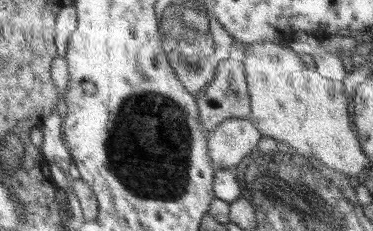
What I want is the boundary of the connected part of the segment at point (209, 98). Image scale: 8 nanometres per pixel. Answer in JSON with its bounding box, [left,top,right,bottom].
[195,58,251,132]

